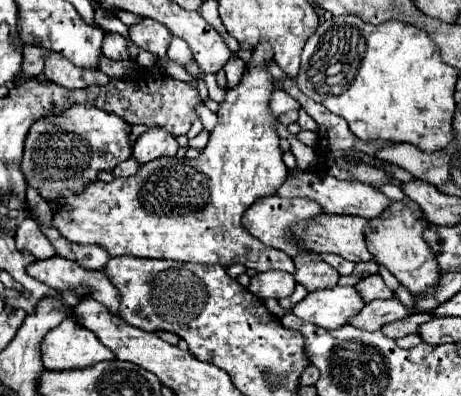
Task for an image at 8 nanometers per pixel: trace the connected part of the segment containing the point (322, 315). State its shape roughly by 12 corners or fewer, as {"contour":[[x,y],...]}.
{"contour":[[354,287],[308,293],[292,313],[318,327],[348,325],[364,305]]}

